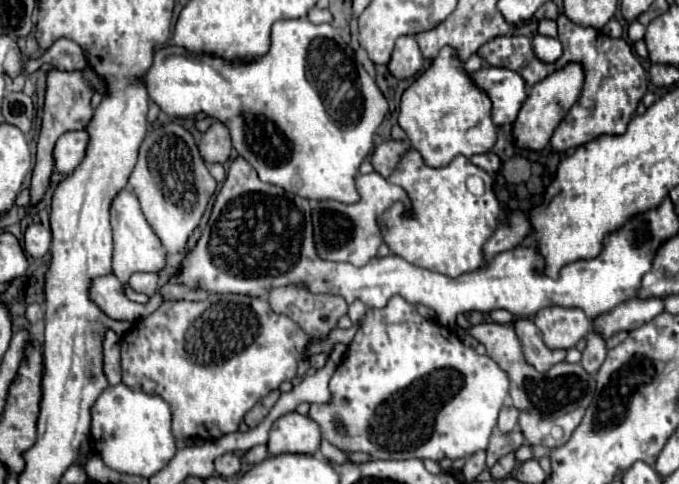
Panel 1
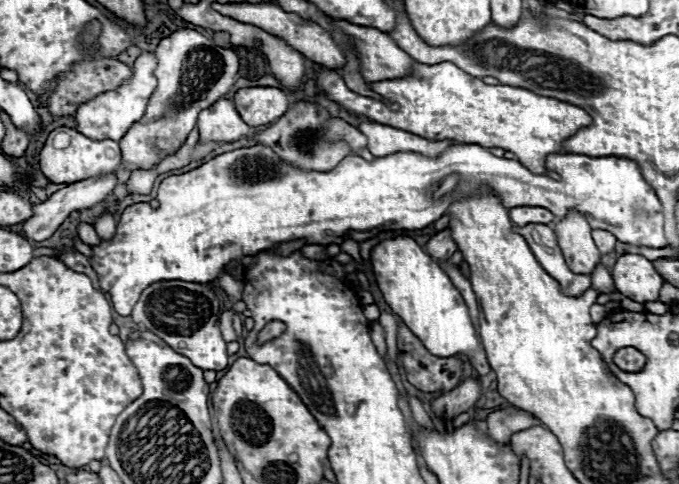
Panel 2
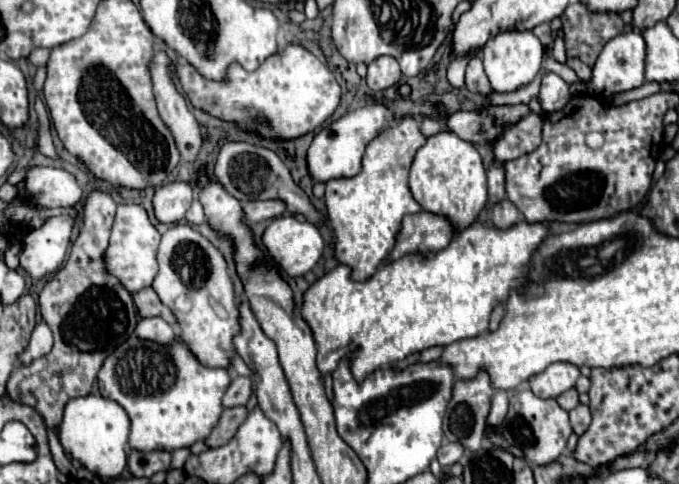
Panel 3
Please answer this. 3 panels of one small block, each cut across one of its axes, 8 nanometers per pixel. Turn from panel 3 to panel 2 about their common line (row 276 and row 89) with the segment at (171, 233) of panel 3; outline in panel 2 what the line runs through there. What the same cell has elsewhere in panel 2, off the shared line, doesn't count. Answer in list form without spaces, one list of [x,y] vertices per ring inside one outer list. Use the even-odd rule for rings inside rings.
[[[190,28],[176,30],[162,38],[156,48],[156,56],[158,86],[150,96],[146,114],[120,140],[122,164],[116,170],[118,184],[126,184],[130,174],[138,168],[156,168],[160,162],[160,156],[154,152],[156,146],[162,150],[180,148],[190,130],[196,126],[198,114],[226,96],[236,82],[238,56],[232,50],[216,46],[210,38]]]

